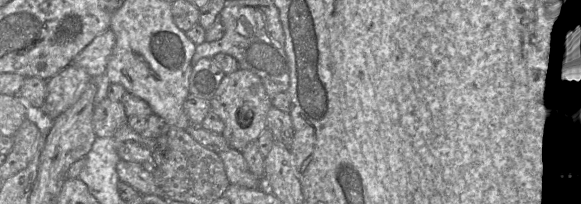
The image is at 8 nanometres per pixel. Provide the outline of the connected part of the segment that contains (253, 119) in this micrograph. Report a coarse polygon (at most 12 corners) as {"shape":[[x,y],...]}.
{"shape":[[225,75],[210,103],[240,152],[267,128],[273,106],[260,77]]}

